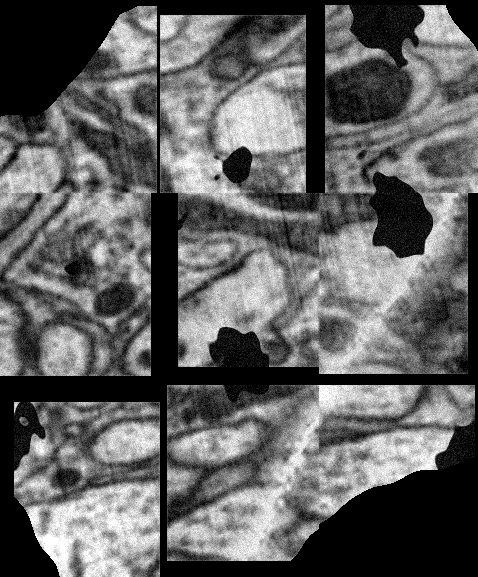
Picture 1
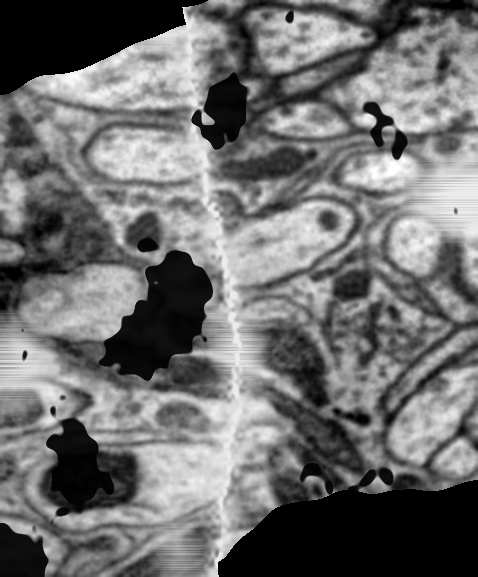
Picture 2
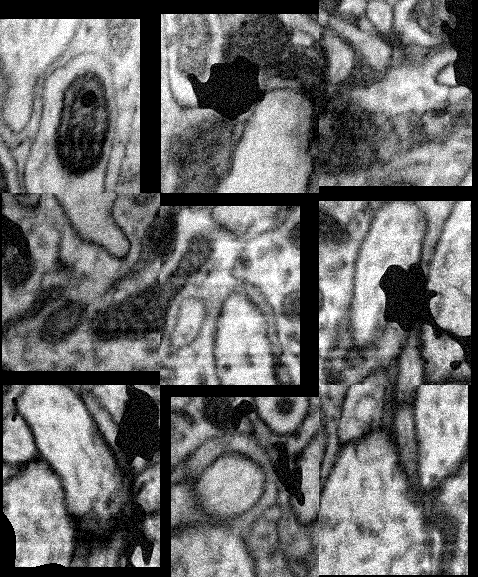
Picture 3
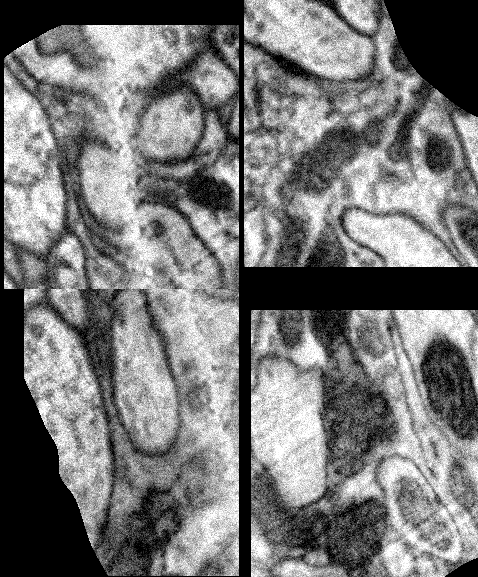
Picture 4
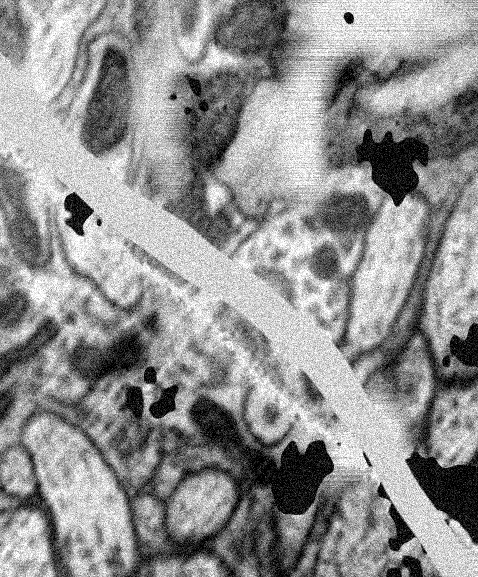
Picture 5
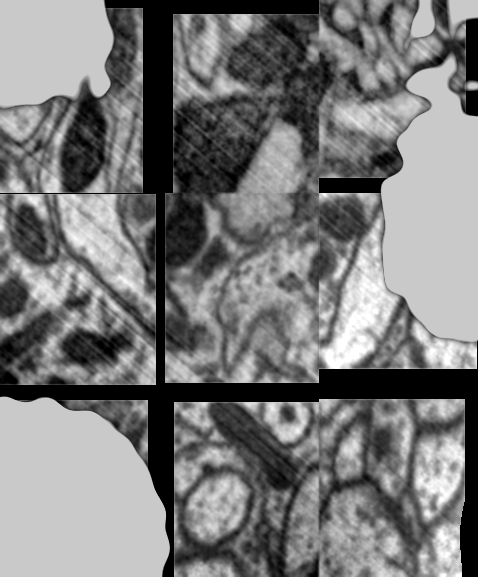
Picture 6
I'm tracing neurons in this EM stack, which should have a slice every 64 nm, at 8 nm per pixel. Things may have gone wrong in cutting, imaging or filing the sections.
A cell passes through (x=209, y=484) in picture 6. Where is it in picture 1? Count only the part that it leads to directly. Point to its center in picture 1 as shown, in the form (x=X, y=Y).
(x=64, y=355)

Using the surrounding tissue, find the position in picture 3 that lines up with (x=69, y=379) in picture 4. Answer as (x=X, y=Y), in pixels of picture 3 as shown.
(x=444, y=316)

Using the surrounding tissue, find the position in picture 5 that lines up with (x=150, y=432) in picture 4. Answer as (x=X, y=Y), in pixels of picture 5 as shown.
(x=413, y=201)

